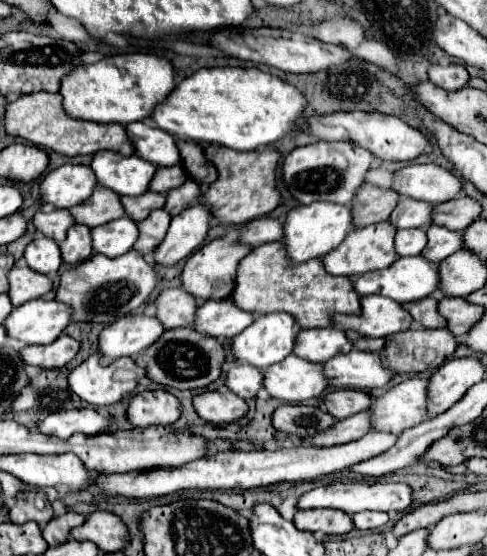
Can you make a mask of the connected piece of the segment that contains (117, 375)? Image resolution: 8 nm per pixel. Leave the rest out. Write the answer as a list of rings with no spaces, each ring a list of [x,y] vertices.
[[[93,353],[89,359],[85,359],[79,367],[75,367],[71,373],[69,373],[69,387],[87,403],[91,405],[97,405],[97,407],[103,407],[103,405],[113,405],[117,401],[121,401],[125,395],[129,395],[139,379],[143,379],[147,375],[147,371],[143,367],[139,367],[135,363],[133,357],[121,357],[121,359],[115,359],[113,363],[109,365],[101,365],[101,355]]]

